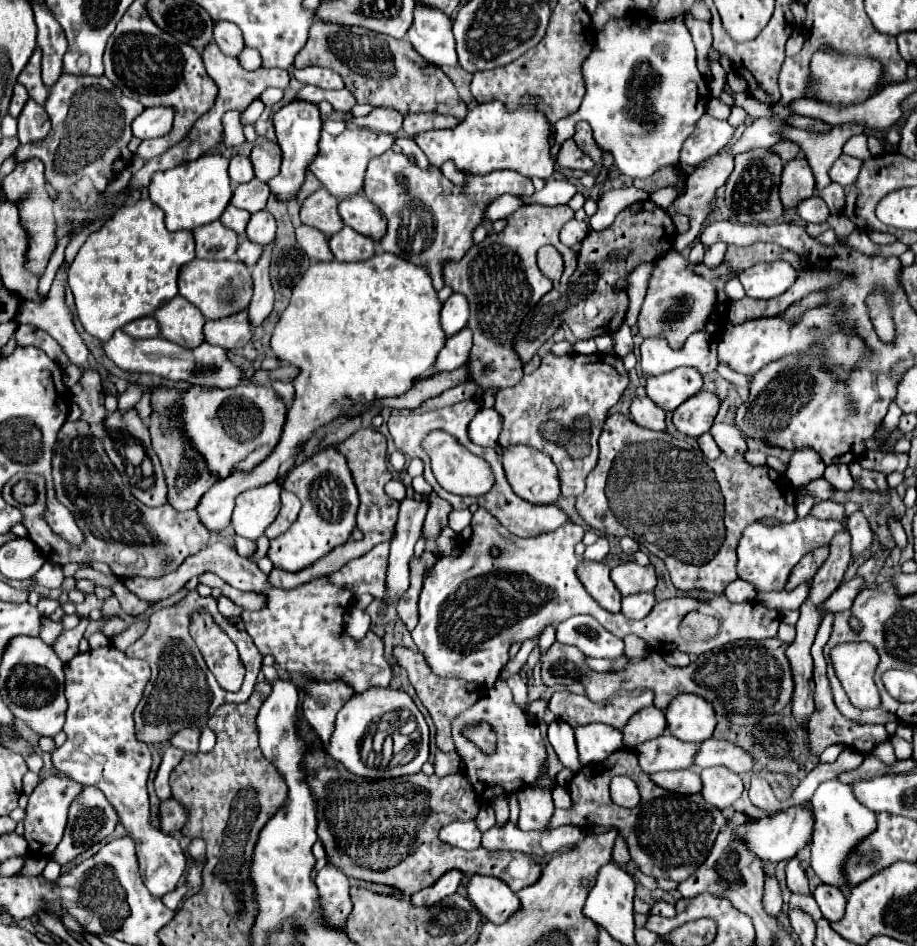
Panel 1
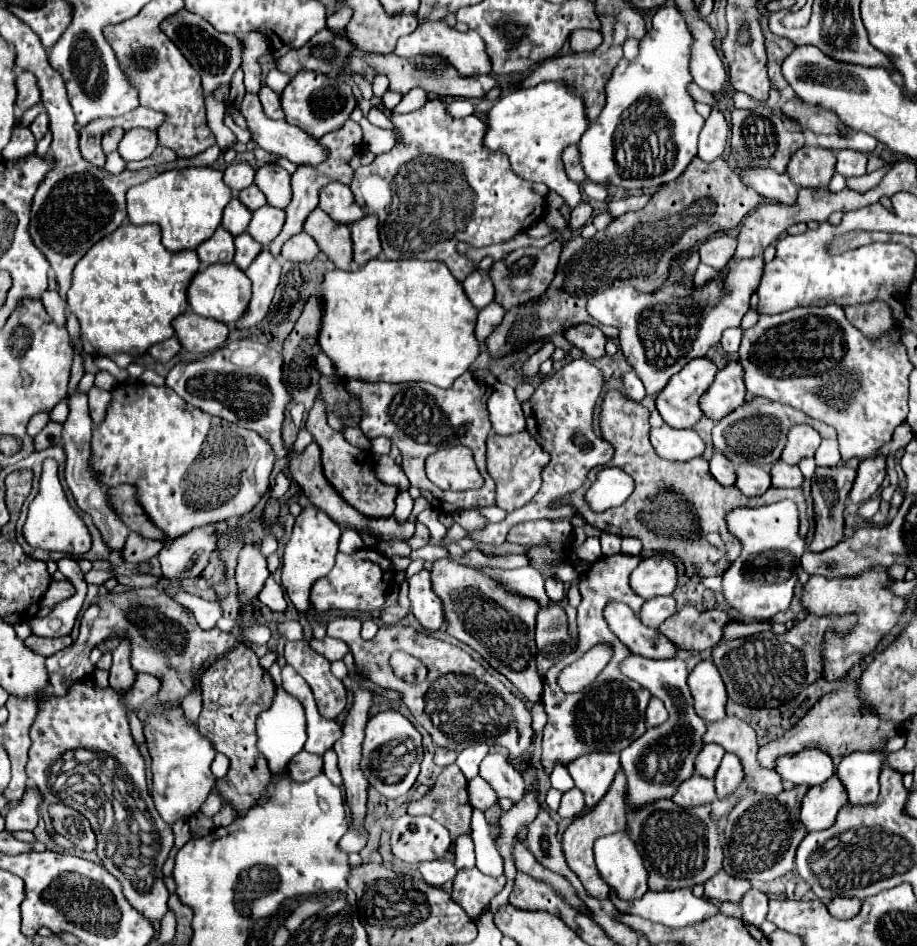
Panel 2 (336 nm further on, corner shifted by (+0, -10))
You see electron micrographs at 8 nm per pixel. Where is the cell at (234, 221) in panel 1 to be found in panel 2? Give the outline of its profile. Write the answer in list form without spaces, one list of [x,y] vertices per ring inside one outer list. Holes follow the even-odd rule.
[[[234,196],[226,208],[224,208],[224,218],[222,218],[222,226],[232,232],[232,236],[238,236],[242,232],[246,232],[248,224],[250,224],[252,212],[238,200],[238,196]]]

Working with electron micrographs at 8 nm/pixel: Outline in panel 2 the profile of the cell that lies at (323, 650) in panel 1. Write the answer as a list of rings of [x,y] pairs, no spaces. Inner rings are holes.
[[[288,644],[284,658],[308,682],[314,692],[318,712],[324,718],[338,718],[346,708],[346,688],[330,672],[330,662],[316,654],[308,644]]]

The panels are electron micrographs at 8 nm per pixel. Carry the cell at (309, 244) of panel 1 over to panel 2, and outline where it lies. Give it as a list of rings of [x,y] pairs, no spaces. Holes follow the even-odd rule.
[[[306,232],[292,236],[282,246],[282,258],[290,260],[290,262],[312,262],[318,252],[320,252],[318,244]]]

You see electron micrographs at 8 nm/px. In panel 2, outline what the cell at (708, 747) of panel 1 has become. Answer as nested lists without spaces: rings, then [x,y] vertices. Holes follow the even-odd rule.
[[[812,748],[778,758],[776,772],[786,782],[814,786],[814,784],[822,784],[834,774],[834,764],[832,764],[832,756]]]

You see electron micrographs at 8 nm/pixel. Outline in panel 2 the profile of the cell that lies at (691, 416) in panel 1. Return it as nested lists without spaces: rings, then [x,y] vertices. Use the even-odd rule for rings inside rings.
[[[732,360],[722,370],[718,370],[712,386],[700,398],[700,406],[706,418],[712,418],[716,422],[742,406],[744,394],[744,368],[740,368],[738,360]]]

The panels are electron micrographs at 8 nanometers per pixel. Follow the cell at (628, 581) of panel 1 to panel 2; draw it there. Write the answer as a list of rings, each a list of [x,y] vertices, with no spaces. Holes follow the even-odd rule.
[[[654,554],[644,558],[630,574],[632,590],[644,600],[654,596],[668,596],[676,590],[678,574],[670,554]]]

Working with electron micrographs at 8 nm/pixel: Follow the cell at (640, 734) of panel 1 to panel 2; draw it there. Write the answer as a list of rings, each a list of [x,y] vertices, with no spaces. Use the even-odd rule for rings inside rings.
[[[650,698],[648,702],[648,710],[646,710],[646,726],[660,726],[662,722],[666,722],[668,712],[664,708],[664,702],[660,698]]]

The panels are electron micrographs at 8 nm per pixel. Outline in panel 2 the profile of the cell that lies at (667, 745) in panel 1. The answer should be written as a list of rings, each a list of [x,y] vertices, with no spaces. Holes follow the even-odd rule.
[[[706,744],[696,758],[696,772],[704,778],[714,778],[722,756],[724,756],[724,748],[720,748],[718,744]]]

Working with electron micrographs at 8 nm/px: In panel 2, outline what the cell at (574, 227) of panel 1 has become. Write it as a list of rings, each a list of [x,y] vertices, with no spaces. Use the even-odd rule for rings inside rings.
[[[580,202],[578,208],[572,210],[572,218],[570,218],[570,230],[580,230],[588,220],[592,218],[592,206],[588,202]]]

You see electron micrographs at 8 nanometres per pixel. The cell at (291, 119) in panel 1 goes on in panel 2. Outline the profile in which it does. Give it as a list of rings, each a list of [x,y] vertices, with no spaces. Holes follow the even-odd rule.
[[[298,72],[296,78],[292,78],[282,92],[282,108],[284,108],[286,120],[302,128],[312,138],[322,138],[324,134],[342,128],[356,106],[358,102],[350,84],[346,84],[340,78],[334,80],[318,72]]]

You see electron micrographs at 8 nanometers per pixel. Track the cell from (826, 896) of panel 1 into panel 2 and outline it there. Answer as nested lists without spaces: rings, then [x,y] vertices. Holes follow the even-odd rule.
[[[834,898],[828,904],[828,910],[834,918],[852,918],[860,912],[862,900],[852,900],[852,898]]]

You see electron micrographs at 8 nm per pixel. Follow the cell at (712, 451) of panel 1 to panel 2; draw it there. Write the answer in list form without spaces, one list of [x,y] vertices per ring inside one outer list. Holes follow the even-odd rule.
[[[714,452],[710,460],[710,472],[722,486],[732,486],[736,482],[736,468],[734,464],[720,452]]]

